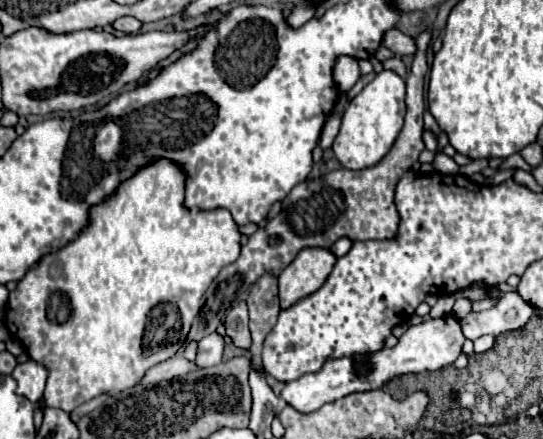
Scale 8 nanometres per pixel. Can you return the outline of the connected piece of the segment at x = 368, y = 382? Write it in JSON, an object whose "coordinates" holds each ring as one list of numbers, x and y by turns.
{"coordinates":[[447,315,441,317,441,319,425,319,421,325,415,325,415,327,409,327,401,337,399,337,399,343,393,347,393,349,383,349,381,353,373,353,373,357,349,357,349,359,333,359,333,361,327,361,323,365,321,371,317,373,307,373,295,381,289,381,285,385,285,389,281,391,281,399,291,405,295,411,299,413,311,413,311,411,317,411,319,407,323,407,325,403,331,403,335,399,341,399,349,393,359,393,359,391,369,391,369,389,377,389,381,387,385,381,393,379,393,377,399,377,403,373,421,373,421,371,437,371,437,369,443,369,447,365,453,365,455,359,461,355,463,351,463,343,465,343,465,335,461,331,461,323,455,315]]}

